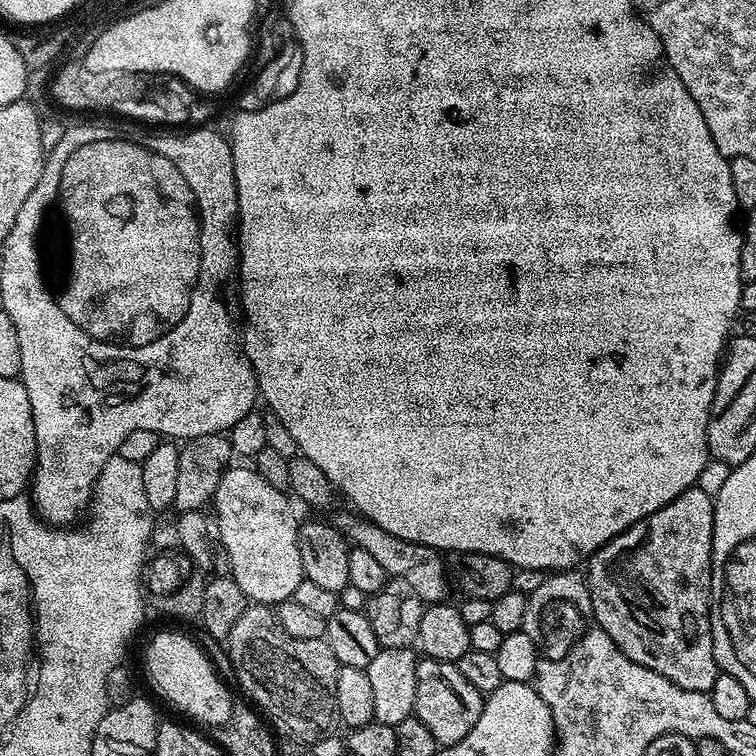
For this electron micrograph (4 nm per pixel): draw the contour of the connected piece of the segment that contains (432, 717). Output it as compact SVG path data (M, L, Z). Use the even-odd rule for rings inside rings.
M421 659L416 665L418 690L414 694L414 715L434 734L437 745L447 746L462 742L478 722L484 709L485 697L462 674L458 674L455 663L450 660Z

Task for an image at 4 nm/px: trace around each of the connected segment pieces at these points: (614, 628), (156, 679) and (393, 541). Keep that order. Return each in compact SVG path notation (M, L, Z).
M700 487L687 488L674 502L662 506L662 510L654 510L646 518L634 522L622 534L618 534L610 542L606 542L590 557L586 564L586 579L588 581L590 598L593 602L591 619L598 627L630 658L632 662L638 662L640 666L646 666L648 670L654 670L656 674L662 674L662 678L670 678L674 686L680 686L682 690L694 690L695 692L711 693L718 675L716 659L714 658L714 642L712 641L712 539L714 538L714 497L706 494L706 490Z
M160 632L144 652L144 672L156 692L168 704L189 716L189 721L223 726L233 714L232 696L208 653L184 632Z
M355 511L340 512L334 517L336 529L355 547L367 550L382 565L382 570L393 580L406 582L425 605L438 604L449 599L450 577L445 557L437 549L422 546L414 542L406 542L404 538L394 538L394 534L386 534L382 526L364 519Z

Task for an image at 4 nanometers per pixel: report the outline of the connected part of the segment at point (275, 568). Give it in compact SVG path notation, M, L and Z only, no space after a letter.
M229 467L218 482L216 494L212 497L211 507L216 507L216 522L214 518L214 532L218 543L225 548L229 555L231 577L242 586L249 601L275 606L284 600L291 600L294 590L298 590L298 582L302 582L302 558L298 554L298 519L292 513L292 504L285 493L274 490L266 478L256 473L255 467Z

